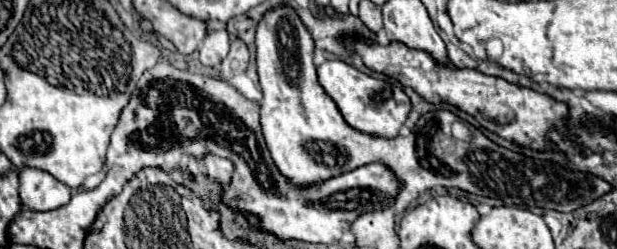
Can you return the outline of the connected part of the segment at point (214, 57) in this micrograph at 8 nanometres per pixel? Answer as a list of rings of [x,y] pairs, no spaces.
[[[217,30],[205,36],[199,46],[199,62],[209,68],[219,68],[221,60],[229,52],[229,34],[227,30]]]

